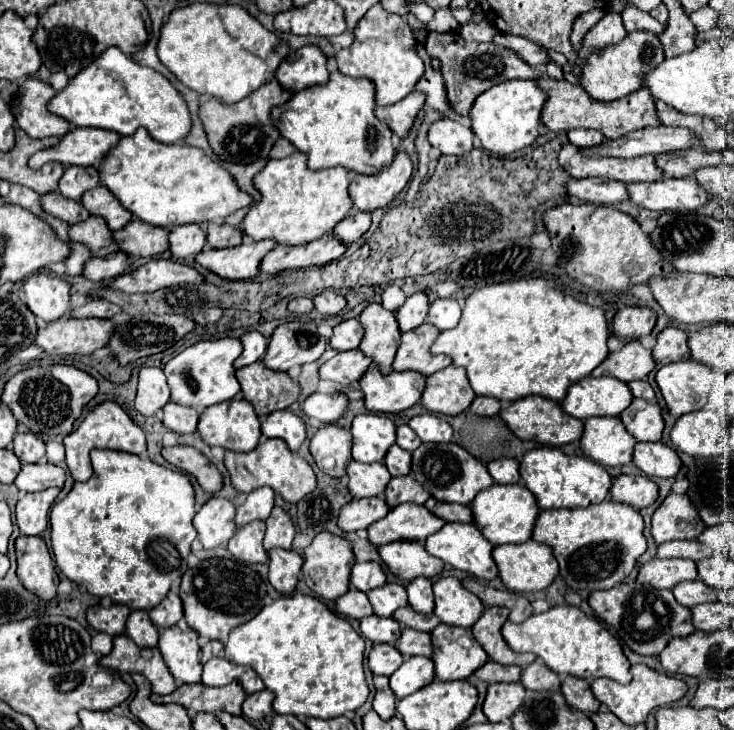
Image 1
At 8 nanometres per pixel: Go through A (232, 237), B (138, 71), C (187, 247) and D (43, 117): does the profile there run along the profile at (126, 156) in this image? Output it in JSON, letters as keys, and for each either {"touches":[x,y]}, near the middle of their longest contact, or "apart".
{"A":{"touches":[215,220]},"B":{"touches":[153,136]},"C":{"touches":[184,223]},"D":"apart"}

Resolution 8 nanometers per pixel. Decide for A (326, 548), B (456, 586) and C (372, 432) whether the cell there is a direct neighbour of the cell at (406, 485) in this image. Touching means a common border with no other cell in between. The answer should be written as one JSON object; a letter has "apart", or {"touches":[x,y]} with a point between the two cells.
{"A":"apart","B":"apart","C":"apart"}

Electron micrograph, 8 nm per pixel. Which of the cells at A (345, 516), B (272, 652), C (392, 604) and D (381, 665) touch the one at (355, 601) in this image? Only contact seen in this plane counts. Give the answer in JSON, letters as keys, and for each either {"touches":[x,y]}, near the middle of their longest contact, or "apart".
{"A":"apart","B":{"touches":[342,616]},"C":{"touches":[369,602]},"D":"apart"}

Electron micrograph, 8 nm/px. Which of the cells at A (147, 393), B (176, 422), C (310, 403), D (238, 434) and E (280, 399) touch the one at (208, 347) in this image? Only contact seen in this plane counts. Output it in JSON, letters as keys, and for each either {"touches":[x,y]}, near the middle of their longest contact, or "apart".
{"A":{"touches":[167,384]},"B":{"touches":[185,405]},"C":"apart","D":{"touches":[219,402]},"E":{"touches":[237,381]}}

